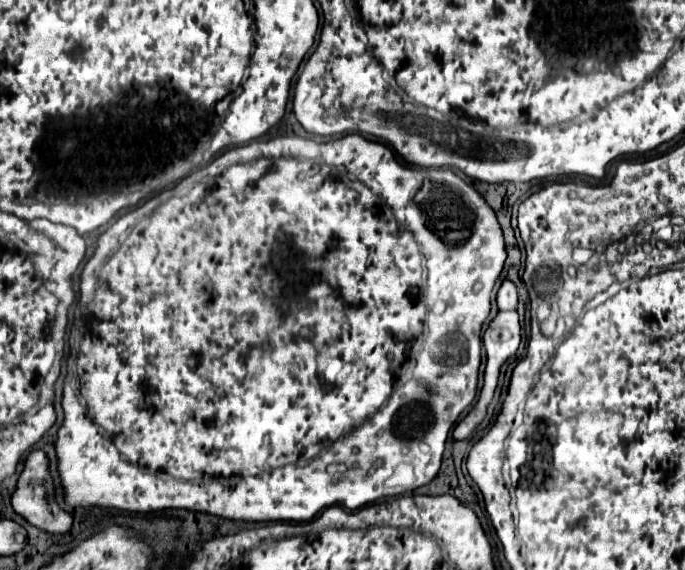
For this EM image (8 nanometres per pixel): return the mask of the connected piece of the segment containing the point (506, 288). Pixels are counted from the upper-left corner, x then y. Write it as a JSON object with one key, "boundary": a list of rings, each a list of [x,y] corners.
{"boundary":[[[505,280],[497,292],[499,310],[517,310],[517,288],[513,282]]]}

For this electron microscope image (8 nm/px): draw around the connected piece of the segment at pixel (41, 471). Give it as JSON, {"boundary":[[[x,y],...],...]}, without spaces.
{"boundary":[[[33,450],[27,460],[25,460],[25,468],[19,476],[19,482],[17,482],[17,490],[11,498],[11,504],[13,504],[13,510],[17,514],[21,514],[25,520],[29,520],[33,526],[45,530],[45,532],[51,532],[51,534],[65,534],[71,524],[73,524],[73,516],[65,510],[59,508],[55,496],[49,494],[49,488],[47,488],[47,482],[51,480],[51,474],[49,474],[49,458],[43,450]]]}

